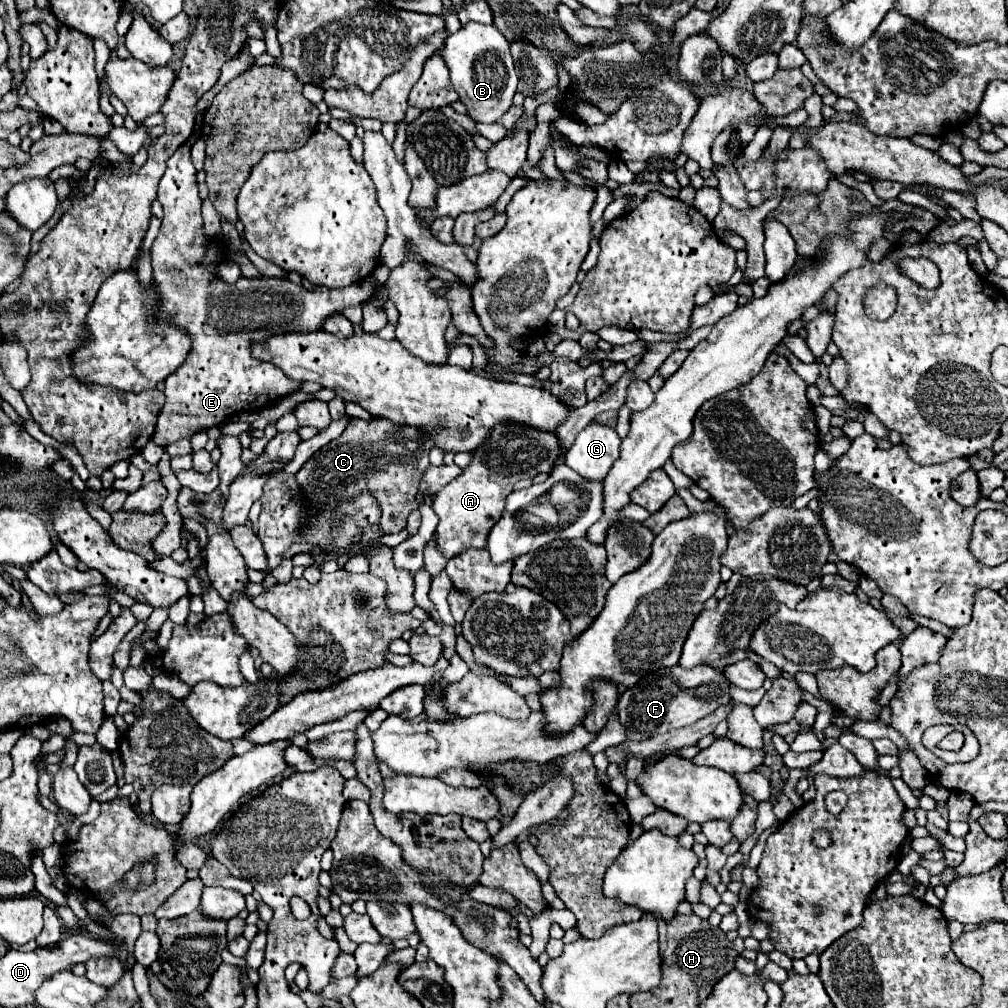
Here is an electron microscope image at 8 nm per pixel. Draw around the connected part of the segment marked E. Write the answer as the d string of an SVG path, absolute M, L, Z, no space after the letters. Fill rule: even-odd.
M182 144L170 158L166 172L160 180L158 188L158 202L164 206L164 218L160 232L150 248L152 256L152 268L154 268L154 284L160 290L160 318L168 324L180 324L184 330L188 330L194 348L190 350L186 362L182 368L178 368L174 374L170 374L166 382L166 404L162 408L162 414L158 416L158 426L154 432L154 442L162 448L166 448L172 442L178 442L180 438L192 438L200 430L208 430L212 426L220 426L226 418L238 414L238 412L258 412L264 408L264 404L278 400L286 394L292 394L302 388L302 382L290 380L278 366L272 362L262 362L252 356L250 348L256 342L262 342L264 338L270 338L274 334L286 334L286 332L316 332L324 328L326 318L334 314L342 314L350 306L362 306L374 296L374 282L362 280L356 284L350 284L342 290L330 290L324 286L306 290L302 284L292 284L286 278L244 278L240 276L234 284L224 282L218 276L218 264L224 262L224 250L220 244L212 242L202 226L202 198L198 194L196 186L196 168L190 160L190 146Z

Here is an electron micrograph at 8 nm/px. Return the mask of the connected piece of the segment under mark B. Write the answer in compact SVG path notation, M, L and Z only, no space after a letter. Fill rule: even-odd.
M468 22L458 32L446 38L446 44L440 52L450 70L452 86L458 92L460 102L468 108L468 116L474 122L492 124L512 106L518 76L510 58L510 44L496 26Z

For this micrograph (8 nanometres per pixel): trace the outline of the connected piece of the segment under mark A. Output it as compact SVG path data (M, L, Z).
M500 422L486 440L472 452L472 462L458 478L446 484L432 502L440 518L438 548L454 558L468 548L486 548L490 528L504 512L504 500L520 478L534 478L540 472L550 472L562 456L562 444L554 432L544 432L520 422Z

